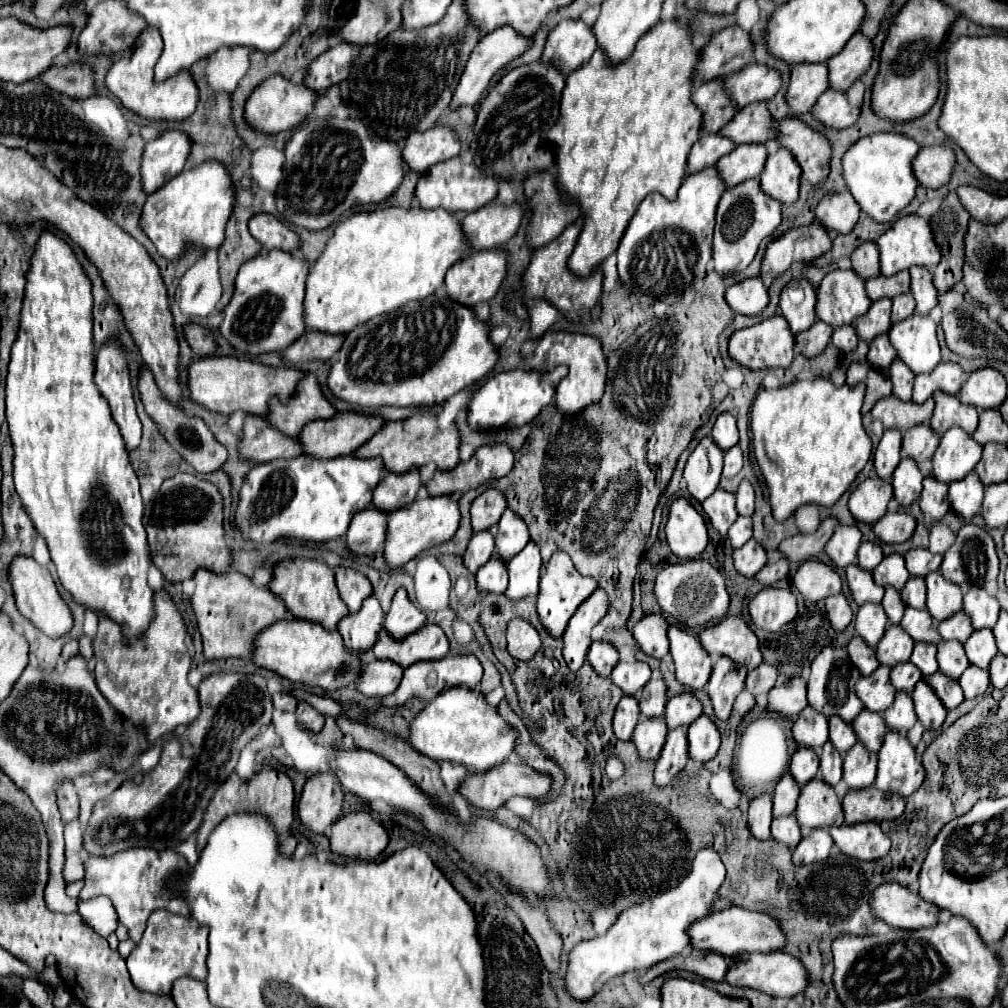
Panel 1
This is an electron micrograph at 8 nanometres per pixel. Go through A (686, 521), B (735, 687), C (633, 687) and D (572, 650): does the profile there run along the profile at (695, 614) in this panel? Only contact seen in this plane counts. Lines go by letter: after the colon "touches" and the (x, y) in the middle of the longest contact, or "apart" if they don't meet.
A: touches (691, 559)
B: apart
C: apart
D: apart

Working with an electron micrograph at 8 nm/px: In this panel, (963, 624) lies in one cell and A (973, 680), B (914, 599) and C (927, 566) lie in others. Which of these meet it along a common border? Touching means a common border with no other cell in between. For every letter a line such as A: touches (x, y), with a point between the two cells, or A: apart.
A: apart
B: apart
C: apart

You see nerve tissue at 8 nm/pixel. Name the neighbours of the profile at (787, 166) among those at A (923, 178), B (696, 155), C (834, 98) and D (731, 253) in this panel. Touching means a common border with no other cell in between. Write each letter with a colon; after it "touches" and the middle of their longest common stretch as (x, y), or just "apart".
A: apart
B: apart
C: apart
D: touches (768, 194)

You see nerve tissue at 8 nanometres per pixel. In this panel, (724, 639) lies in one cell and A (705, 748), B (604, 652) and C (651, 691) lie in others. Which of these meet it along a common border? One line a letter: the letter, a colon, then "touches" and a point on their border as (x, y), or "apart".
A: apart
B: apart
C: apart

